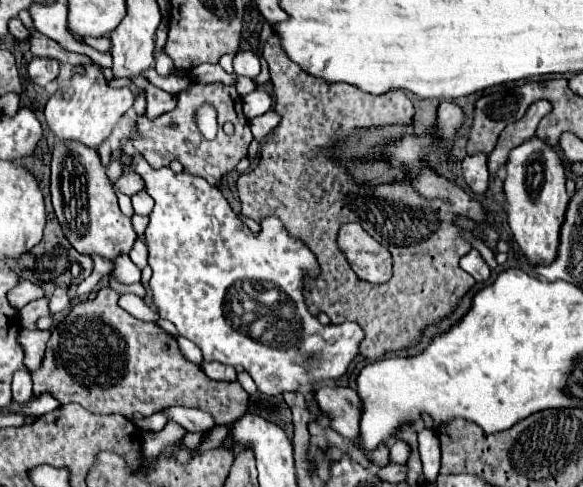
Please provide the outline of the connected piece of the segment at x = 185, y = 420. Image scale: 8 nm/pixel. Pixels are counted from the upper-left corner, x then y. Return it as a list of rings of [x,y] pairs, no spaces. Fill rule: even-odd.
[[[169,408],[163,410],[163,414],[169,416],[169,420],[179,422],[181,426],[185,426],[189,432],[207,432],[215,426],[213,416],[209,416],[203,410],[189,410],[189,408]]]

